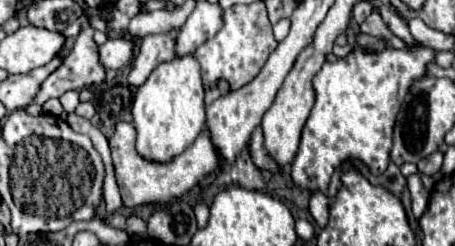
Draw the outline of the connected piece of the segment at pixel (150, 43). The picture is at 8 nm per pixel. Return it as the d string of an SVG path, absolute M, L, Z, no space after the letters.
M176 29L168 33L146 35L142 39L136 39L138 51L128 75L130 85L140 87L160 63L174 59L174 41L172 41L174 35L176 35Z

